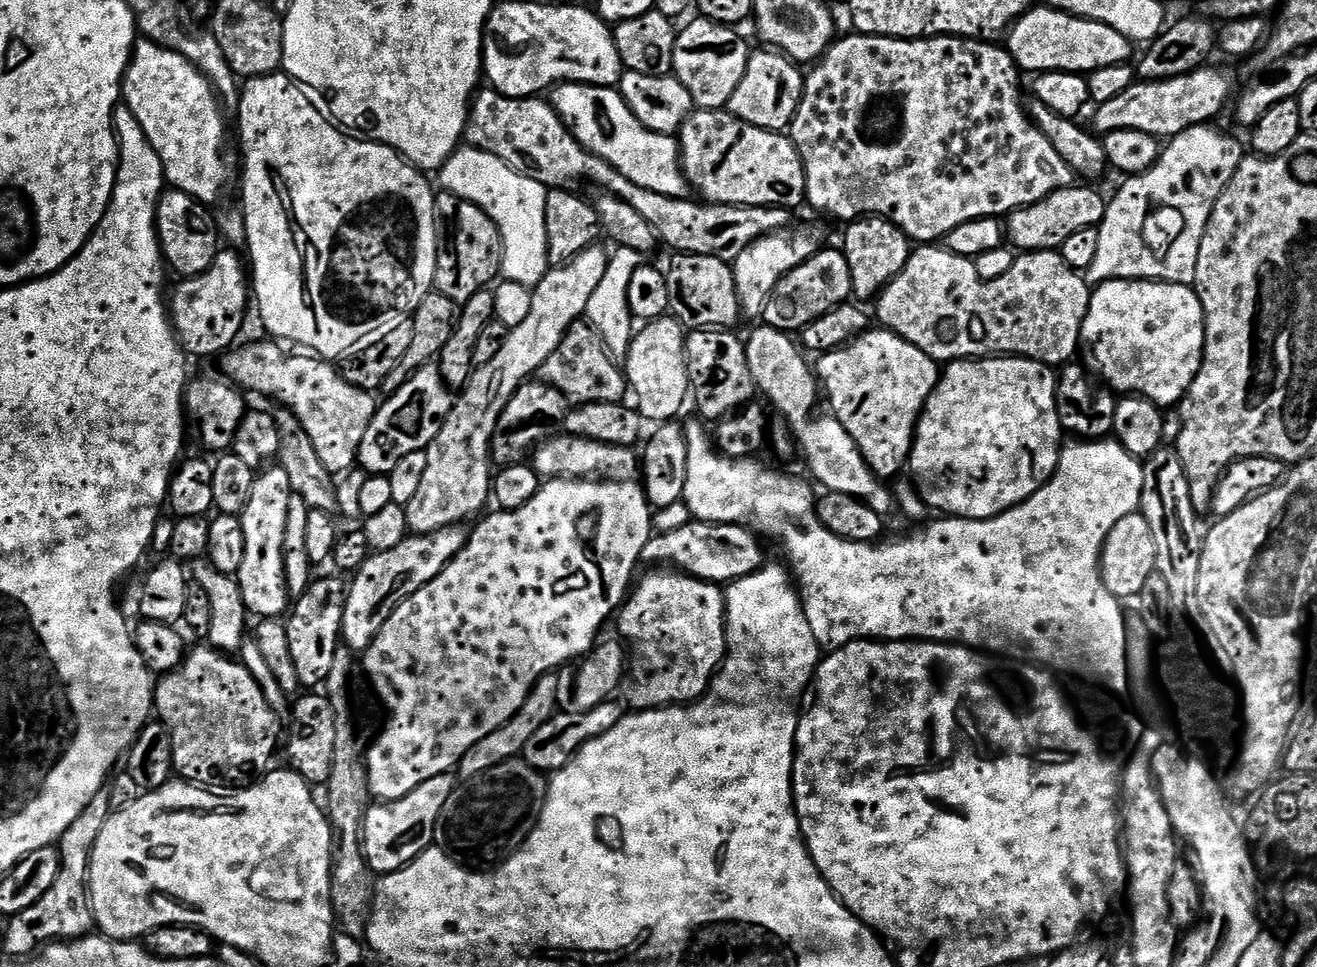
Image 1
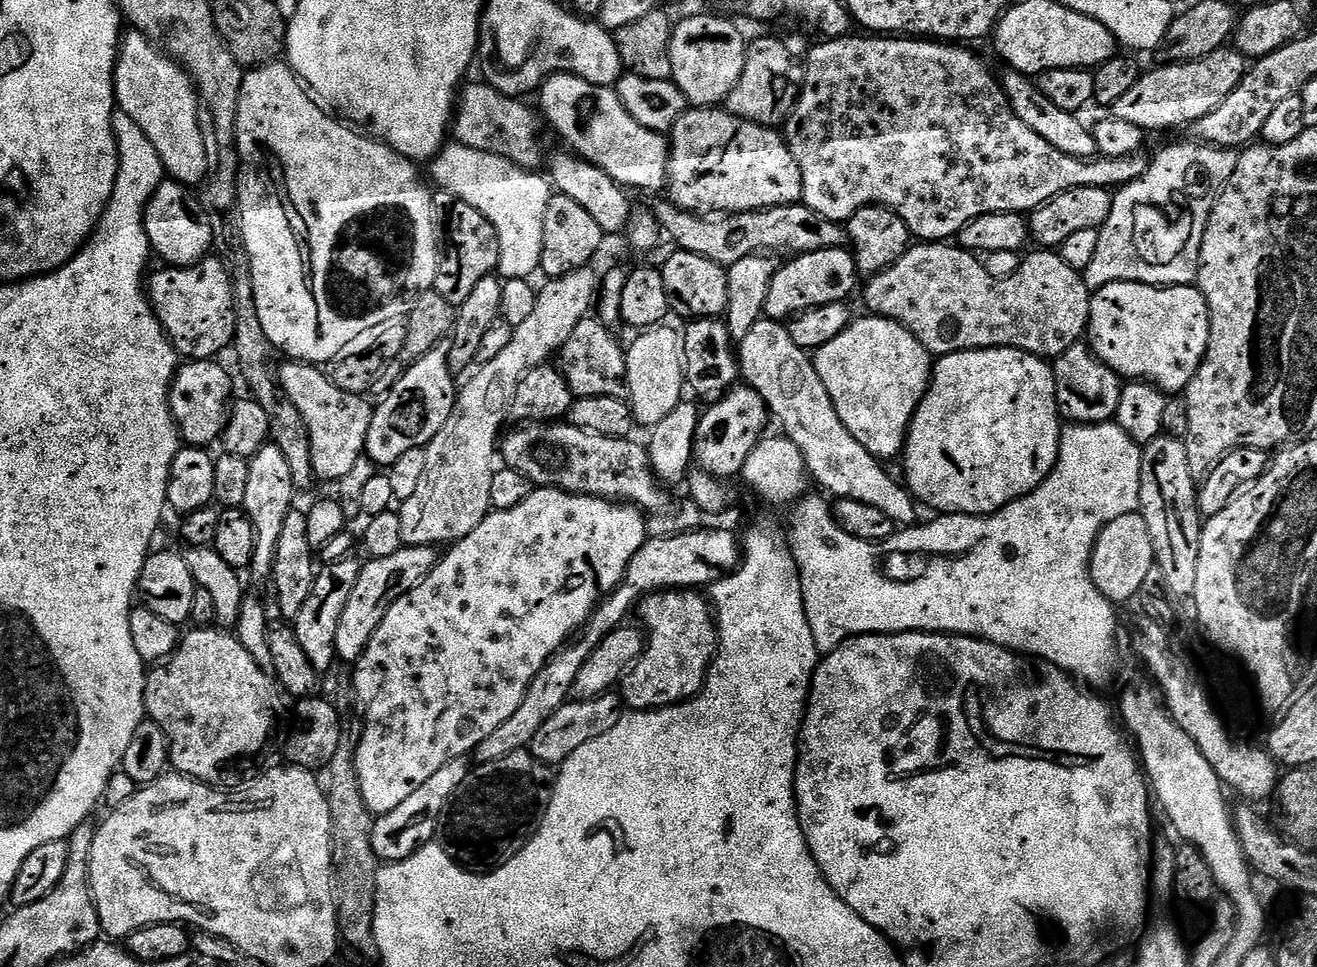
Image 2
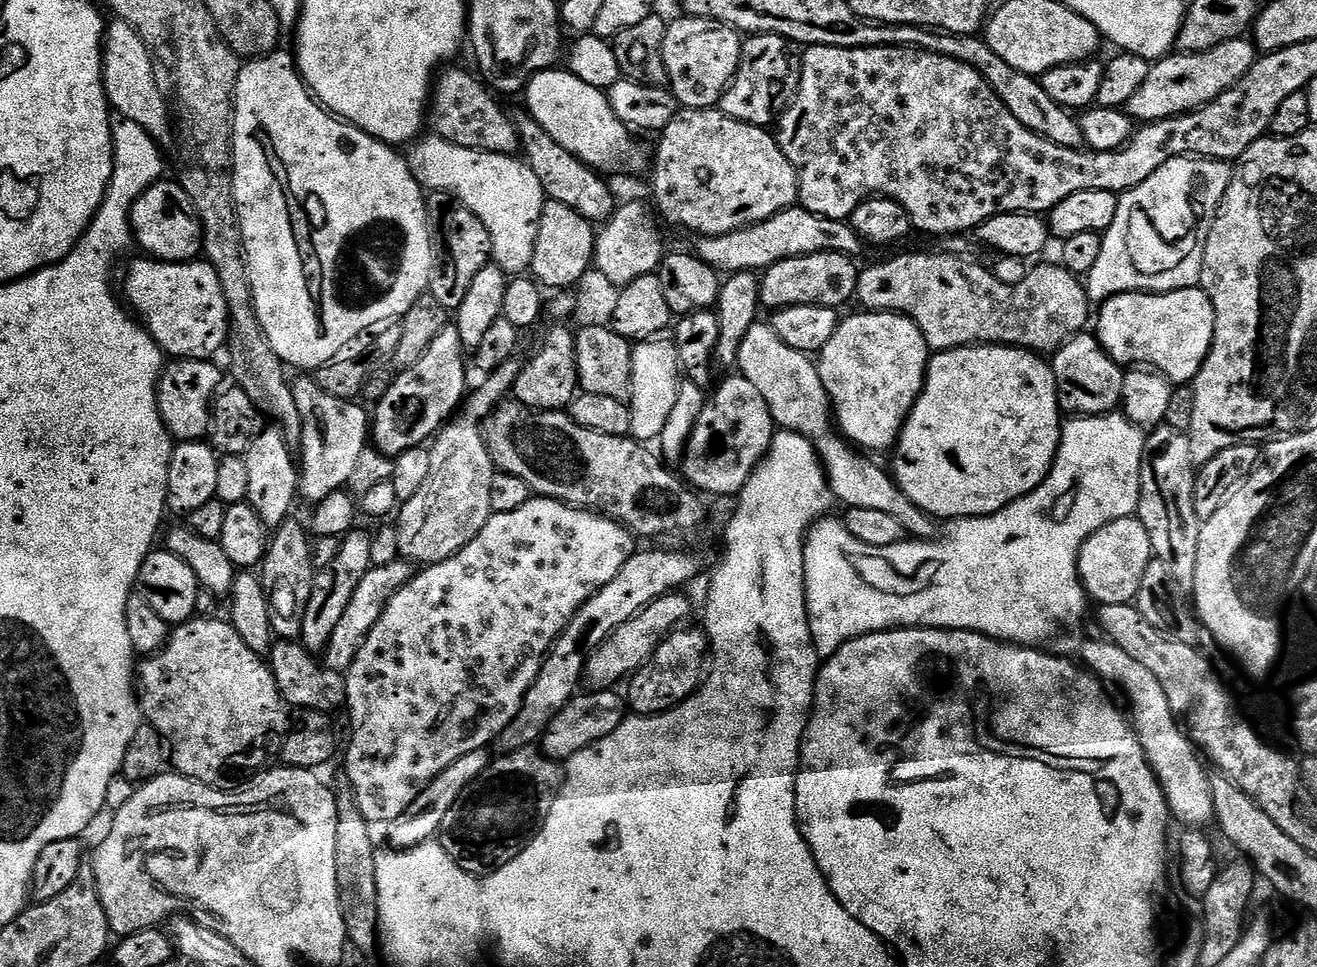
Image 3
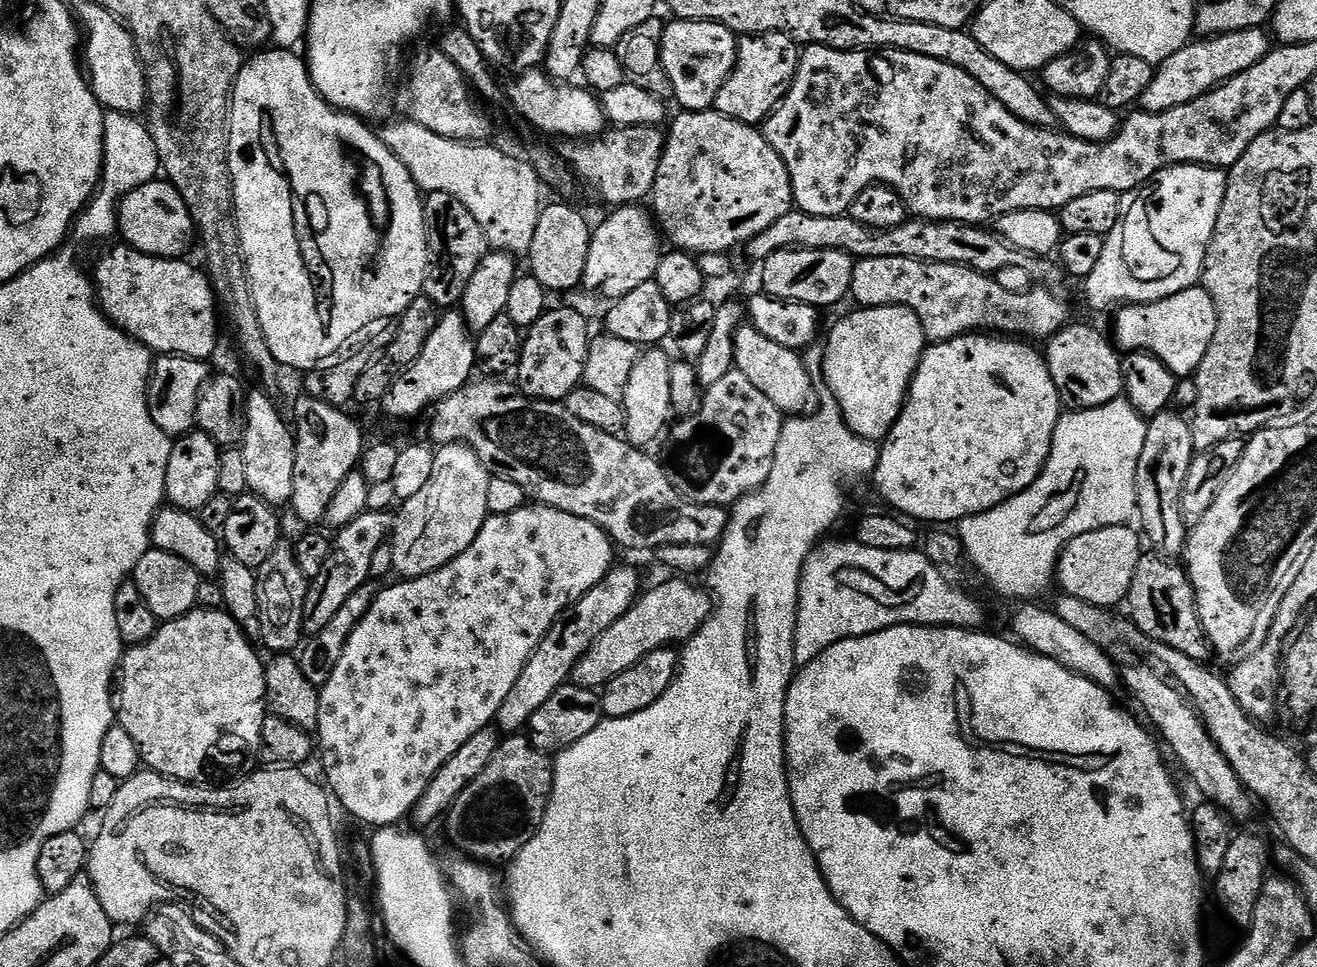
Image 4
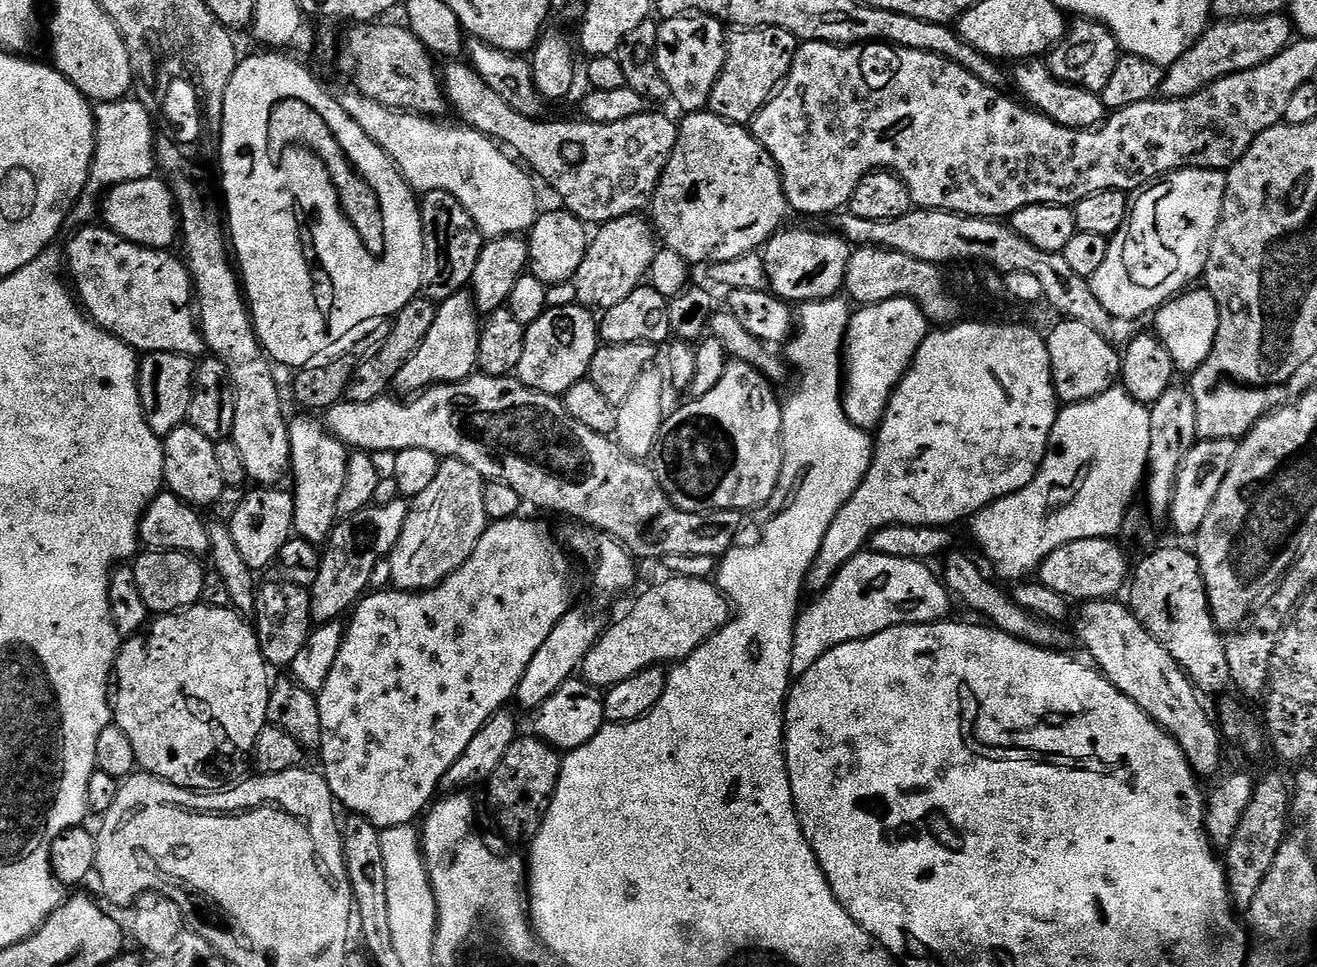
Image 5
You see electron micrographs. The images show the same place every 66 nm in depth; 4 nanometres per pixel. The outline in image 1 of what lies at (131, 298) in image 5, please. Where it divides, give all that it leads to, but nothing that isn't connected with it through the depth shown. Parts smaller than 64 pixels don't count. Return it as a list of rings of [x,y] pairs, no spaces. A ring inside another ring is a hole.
[[[221,250],[216,253],[214,262],[206,271],[181,279],[181,284],[173,292],[171,289],[172,327],[189,357],[219,357],[241,339],[244,313],[250,307],[250,272],[245,257],[240,255],[236,250]]]

